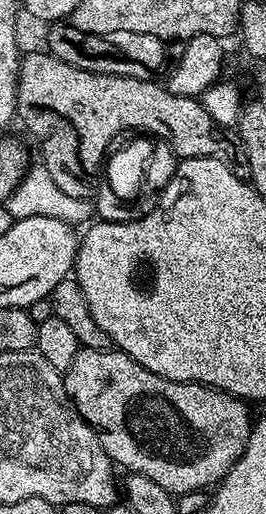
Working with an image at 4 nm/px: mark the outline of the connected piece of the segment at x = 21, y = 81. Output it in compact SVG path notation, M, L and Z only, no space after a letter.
M47 50L32 52L20 61L20 74L16 77L16 115L19 123L28 127L34 139L40 140L40 152L44 155L42 167L50 170L50 178L66 190L66 194L84 196L84 184L68 172L76 171L80 176L92 176L101 171L109 151L108 143L119 132L128 134L147 134L159 138L172 147L177 157L201 156L202 158L218 158L231 168L232 173L240 180L250 177L250 162L246 162L243 147L228 141L229 133L206 114L206 110L194 96L180 96L171 87L160 85L156 80L139 80L129 76L111 76L101 72L91 72L75 68L70 62L62 62L62 58L52 55Z

